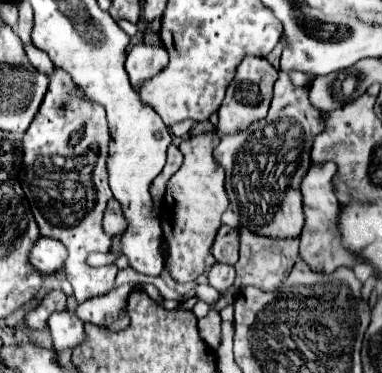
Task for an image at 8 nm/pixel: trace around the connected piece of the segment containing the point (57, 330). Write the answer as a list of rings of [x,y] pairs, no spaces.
[[[62,311],[62,313],[54,313],[48,319],[48,327],[52,331],[52,339],[54,339],[54,349],[64,351],[64,349],[74,349],[76,345],[80,345],[86,335],[84,335],[84,321],[78,319],[74,313],[70,311]]]

